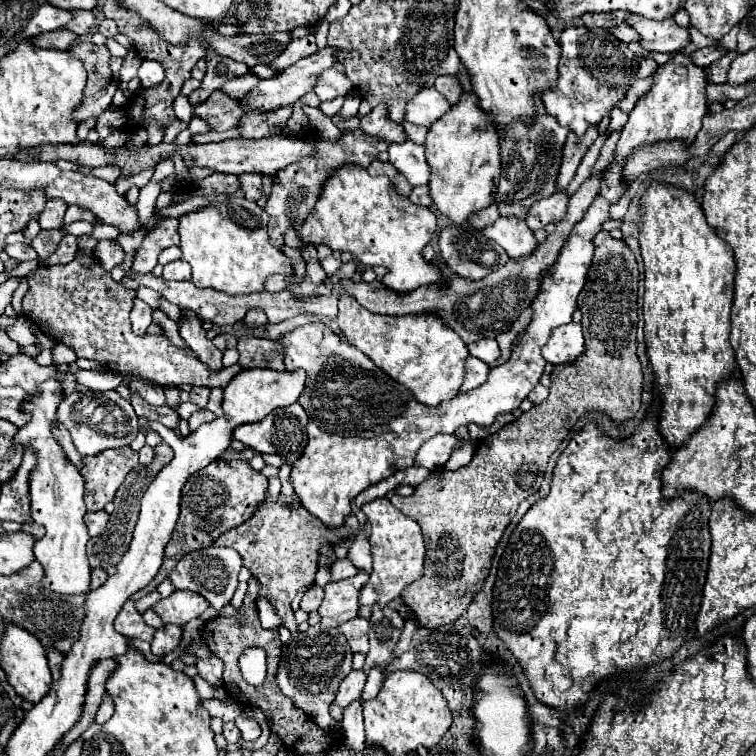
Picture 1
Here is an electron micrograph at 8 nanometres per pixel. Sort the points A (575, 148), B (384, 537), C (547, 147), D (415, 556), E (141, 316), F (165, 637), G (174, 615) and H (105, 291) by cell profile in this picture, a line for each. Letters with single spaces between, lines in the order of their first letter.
A
B D
C
E
F
G
H

